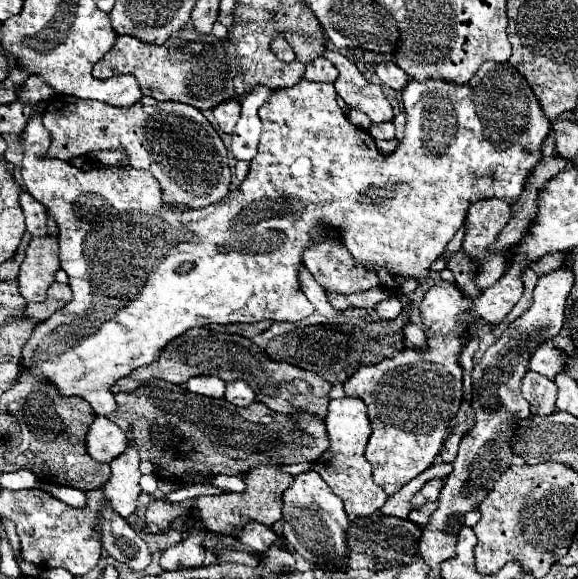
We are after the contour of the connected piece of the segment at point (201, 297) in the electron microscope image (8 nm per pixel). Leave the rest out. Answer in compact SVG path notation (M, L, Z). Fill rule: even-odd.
M484 62L478 70L478 74L468 82L468 84L454 84L454 82L444 82L444 80L408 80L408 84L402 88L402 101L407 115L405 125L404 140L399 142L398 150L394 154L382 156L374 140L368 136L368 132L356 128L350 124L340 108L336 106L336 90L332 84L322 84L322 82L310 82L310 80L300 80L296 86L290 88L280 88L270 94L270 98L262 104L258 110L260 120L262 120L262 138L258 146L258 154L250 162L250 172L246 180L240 184L238 190L228 192L226 198L222 198L216 204L204 206L204 208L176 208L168 206L162 202L162 188L158 180L152 176L148 170L138 170L134 166L98 166L90 170L76 168L68 162L62 160L40 160L38 156L24 156L22 162L22 178L26 184L26 192L32 194L40 204L46 206L48 216L52 216L60 228L58 232L58 242L60 242L60 268L68 274L70 278L70 288L74 292L74 298L56 314L46 318L44 322L38 322L26 340L22 348L22 358L20 366L28 370L36 380L40 382L50 382L60 396L78 396L86 400L96 414L108 416L116 410L116 400L110 392L114 382L118 378L128 376L132 370L138 366L148 366L150 362L158 360L162 350L166 348L168 342L184 334L186 330L194 326L208 326L208 324L238 324L238 322L260 322L260 320L278 320L278 322L298 322L314 312L314 306L306 300L306 296L298 288L298 262L302 262L302 252L318 242L318 238L324 238L328 230L340 228L340 238L346 244L346 248L352 252L356 262L364 264L376 264L380 270L386 270L388 274L404 274L416 276L418 282L428 280L428 270L436 262L436 258L442 256L446 250L446 244L452 240L452 236L458 232L458 228L464 222L464 216L468 212L468 206L476 200L482 198L502 198L506 202L518 200L520 192L524 190L524 180L530 174L530 170L536 166L538 158L542 158L542 142L550 132L550 120L542 114L542 108L530 90L528 82L524 76L510 66L508 62Z

